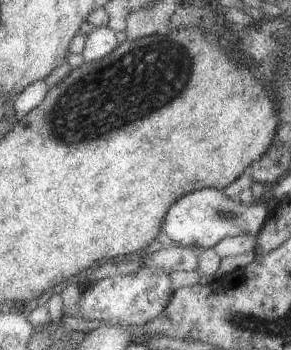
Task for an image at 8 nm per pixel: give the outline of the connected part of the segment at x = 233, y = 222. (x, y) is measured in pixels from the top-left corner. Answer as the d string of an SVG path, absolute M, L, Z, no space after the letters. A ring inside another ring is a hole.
M201 189L181 197L178 201L174 202L174 205L170 206L167 211L161 231L168 236L168 238L175 244L181 247L192 247L192 248L214 248L220 240L225 237L236 237L243 233L251 233L256 235L261 232L261 229L266 223L269 211L267 208L268 200L263 198L253 200L251 206L246 206L239 199L230 199L226 197L222 191L217 189Z

